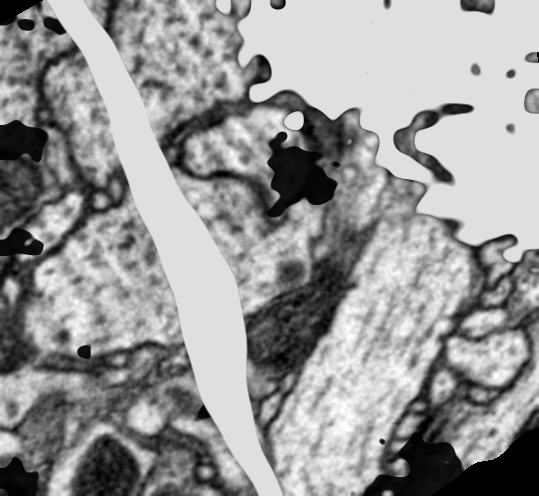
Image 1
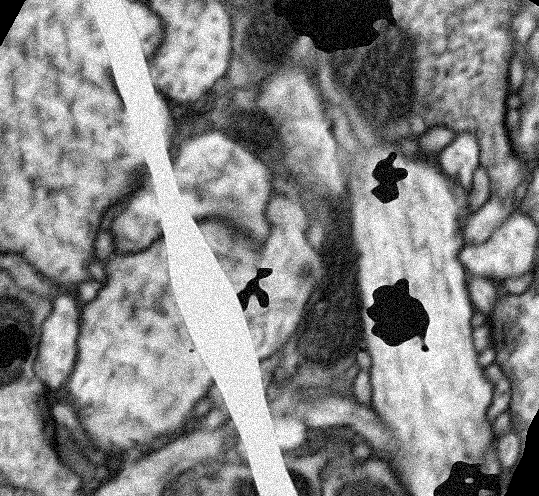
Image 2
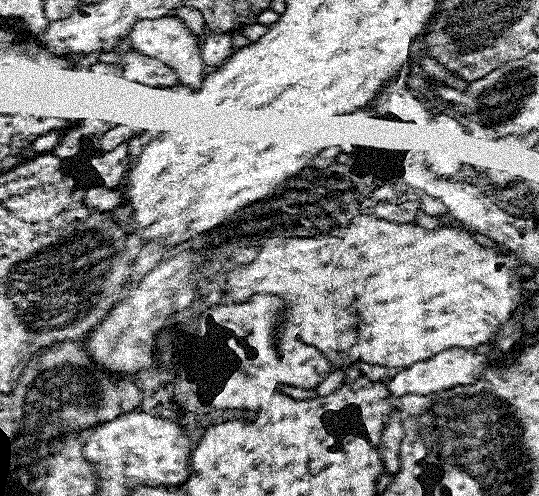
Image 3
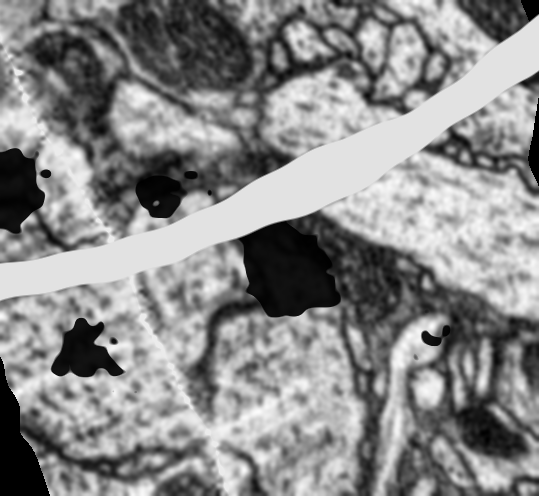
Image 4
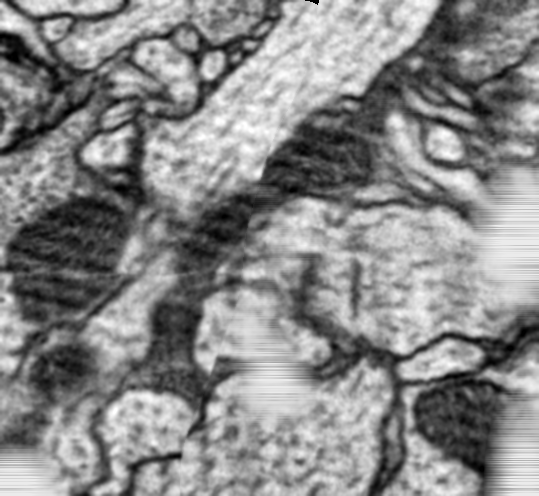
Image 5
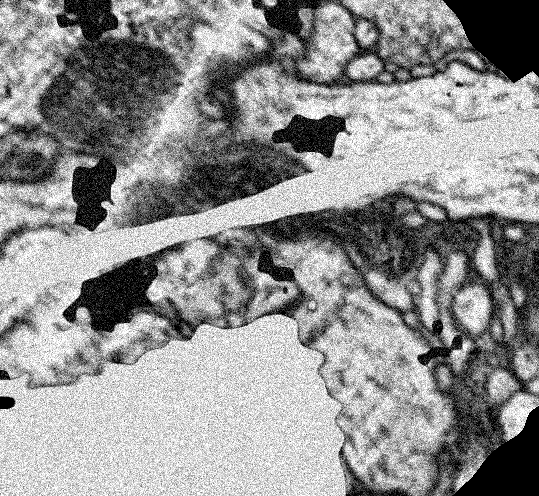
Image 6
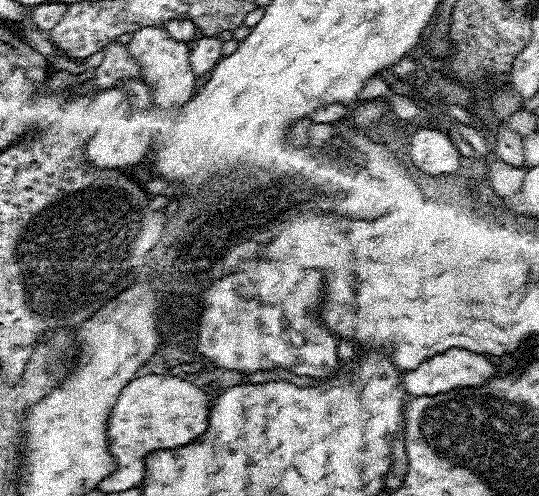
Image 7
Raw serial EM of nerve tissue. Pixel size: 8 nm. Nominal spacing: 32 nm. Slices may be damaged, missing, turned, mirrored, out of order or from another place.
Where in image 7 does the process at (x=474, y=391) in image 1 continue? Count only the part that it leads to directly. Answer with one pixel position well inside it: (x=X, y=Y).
(x=181, y=30)

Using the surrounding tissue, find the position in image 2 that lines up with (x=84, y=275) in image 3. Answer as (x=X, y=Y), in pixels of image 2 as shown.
(x=369, y=93)

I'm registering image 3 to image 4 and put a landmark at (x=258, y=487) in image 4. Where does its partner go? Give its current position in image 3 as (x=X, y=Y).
(x=475, y=348)

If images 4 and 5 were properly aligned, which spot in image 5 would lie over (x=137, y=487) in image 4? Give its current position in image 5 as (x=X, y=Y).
(x=413, y=451)

